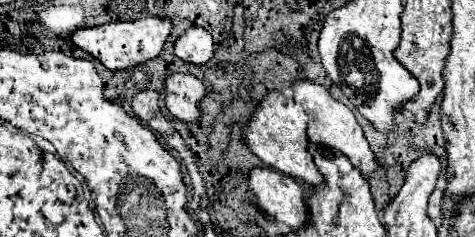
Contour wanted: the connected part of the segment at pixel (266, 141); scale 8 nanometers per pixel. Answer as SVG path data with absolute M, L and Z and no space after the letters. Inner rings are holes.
M270 91L266 99L256 107L250 123L246 125L246 143L254 155L258 155L268 167L286 173L294 179L300 179L306 185L320 187L324 185L324 177L320 175L318 167L314 165L312 155L308 153L308 115L306 111L294 103L292 97L280 93L280 91Z

